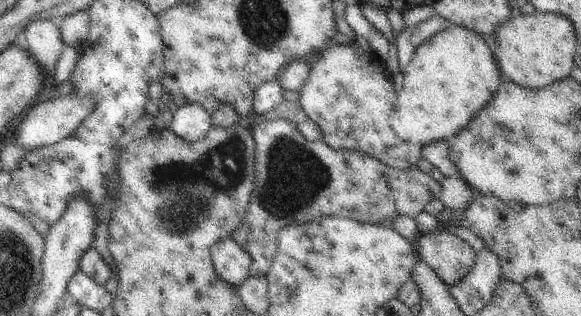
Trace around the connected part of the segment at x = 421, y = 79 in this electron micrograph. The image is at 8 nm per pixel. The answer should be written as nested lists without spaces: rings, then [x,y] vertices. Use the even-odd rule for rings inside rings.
[[[453,24],[419,46],[404,74],[404,90],[397,95],[398,104],[394,108],[396,114],[390,114],[390,126],[406,143],[420,147],[438,140],[451,140],[455,134],[468,126],[472,117],[480,112],[480,108],[484,108],[484,104],[492,100],[504,80],[498,62],[481,34],[476,34],[465,26]]]

